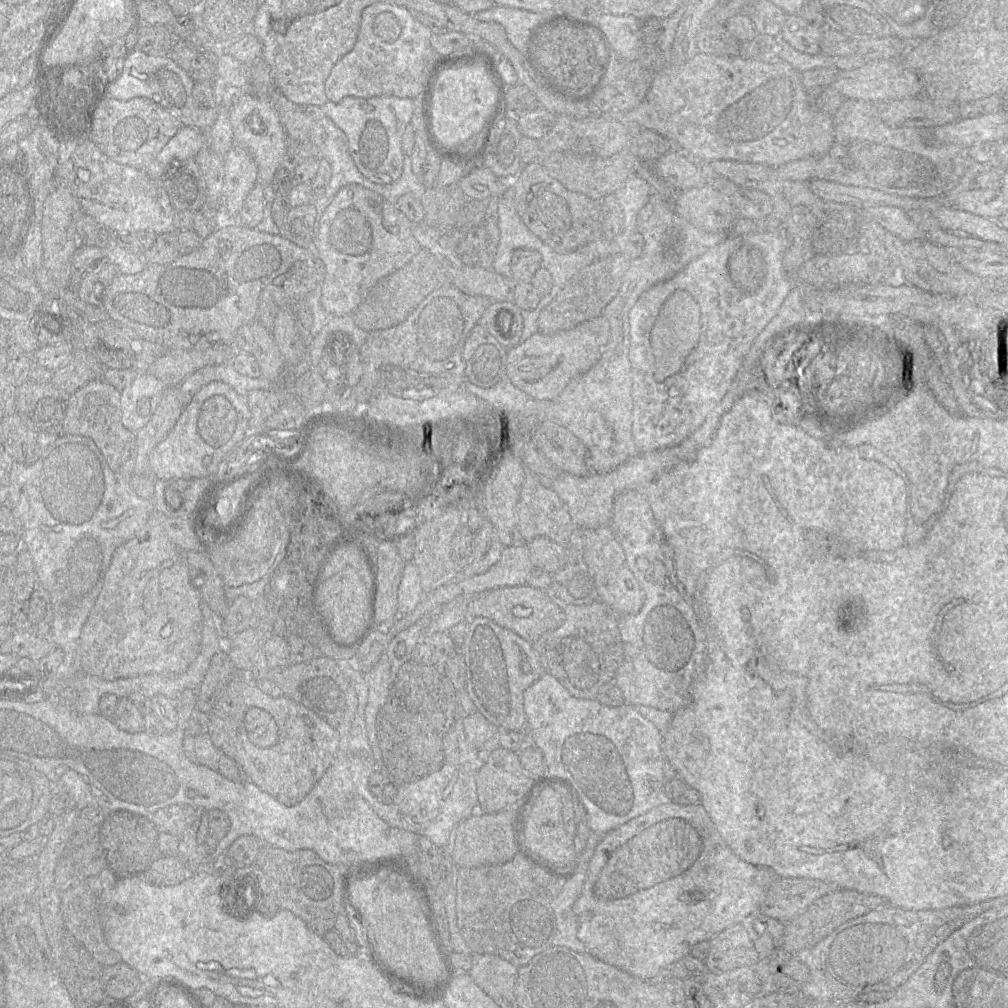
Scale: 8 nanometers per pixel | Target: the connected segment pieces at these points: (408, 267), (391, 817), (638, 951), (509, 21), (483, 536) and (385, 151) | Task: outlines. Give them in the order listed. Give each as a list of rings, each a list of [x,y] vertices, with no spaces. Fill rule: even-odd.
[[[421,249],[404,267],[379,280],[369,291],[366,298],[351,314],[356,325],[370,332],[402,323],[438,287],[440,265],[431,252]]]
[[[463,718],[457,719],[443,735],[443,750],[444,763],[441,769],[415,782],[397,784],[397,795],[391,804],[379,805],[367,791],[362,796],[389,826],[418,834],[437,847],[445,847],[451,831],[462,821],[480,812],[477,775],[489,754],[478,751],[469,743],[463,729]]]
[[[665,801],[645,815],[634,818],[602,836],[590,860],[582,891],[573,905],[573,912],[577,918],[577,936],[584,943],[586,953],[634,977],[650,980],[662,969],[690,955],[692,947],[697,943],[709,941],[726,928],[744,922],[751,914],[759,911],[769,888],[779,879],[782,878],[772,867],[752,863],[736,854],[723,839],[703,805],[680,805],[674,801]]]
[[[497,6],[477,12],[474,17],[481,22],[498,23],[506,31],[510,43],[522,54],[531,29],[541,22],[549,13]]]
[[[487,520],[483,527],[475,533],[471,563],[460,571],[451,582],[459,582],[486,572],[500,560],[504,547],[495,526]]]
[[[347,96],[337,103],[327,101],[321,108],[326,117],[330,118],[347,136],[349,153],[364,177],[380,185],[392,184],[400,178],[404,160],[401,138],[406,126],[411,122],[414,112],[414,99],[396,96],[377,96],[364,99]]]

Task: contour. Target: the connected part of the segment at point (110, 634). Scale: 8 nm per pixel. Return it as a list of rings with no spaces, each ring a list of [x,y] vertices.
[[[154,510],[138,535],[119,546],[112,556],[102,589],[81,631],[82,671],[89,675],[108,681],[145,674],[177,676],[188,669],[200,651],[203,631],[202,596],[193,577],[189,575],[182,552],[170,541],[163,529],[163,517],[168,516]]]

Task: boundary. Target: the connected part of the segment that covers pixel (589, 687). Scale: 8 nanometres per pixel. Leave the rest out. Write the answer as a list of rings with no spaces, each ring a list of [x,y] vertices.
[[[554,596],[552,598],[564,610],[566,620],[559,628],[546,632],[532,644],[539,652],[547,672],[562,679],[575,696],[599,701],[600,694],[607,687],[618,686],[619,669],[625,659],[620,615],[602,601],[575,605]]]

